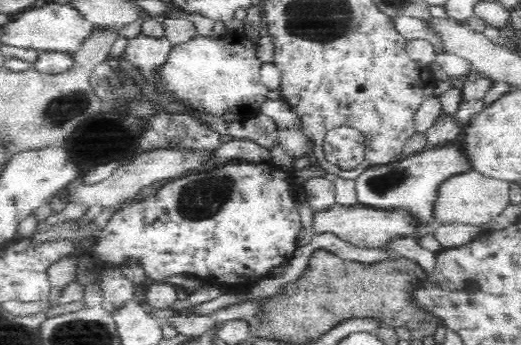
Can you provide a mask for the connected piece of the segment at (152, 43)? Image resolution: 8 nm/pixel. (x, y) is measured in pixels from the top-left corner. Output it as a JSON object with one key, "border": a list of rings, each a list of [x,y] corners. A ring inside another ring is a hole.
{"border":[[[140,33],[129,40],[125,54],[129,62],[137,66],[139,72],[151,84],[150,71],[166,61],[172,47],[173,43],[165,37],[153,38]]]}

